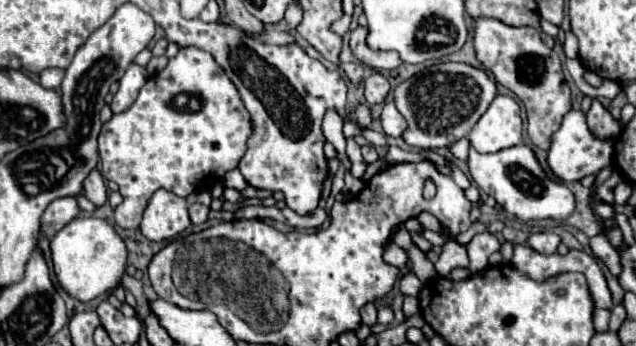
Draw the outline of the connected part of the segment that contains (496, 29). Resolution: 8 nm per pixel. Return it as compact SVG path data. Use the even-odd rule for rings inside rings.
M474 19L474 47L476 47L476 55L478 55L480 63L488 71L494 73L496 81L502 83L504 87L508 87L526 105L528 135L530 135L532 143L538 145L540 149L548 149L552 135L558 131L558 127L562 123L562 117L570 111L570 87L564 81L564 73L562 73L562 65L560 65L558 55L550 47L544 45L538 29L534 29L534 27L510 27L510 25L500 23L498 19Z

